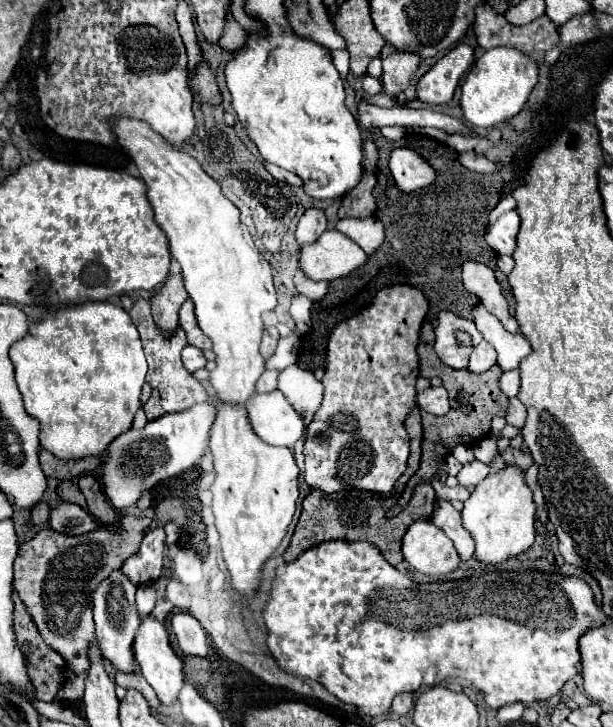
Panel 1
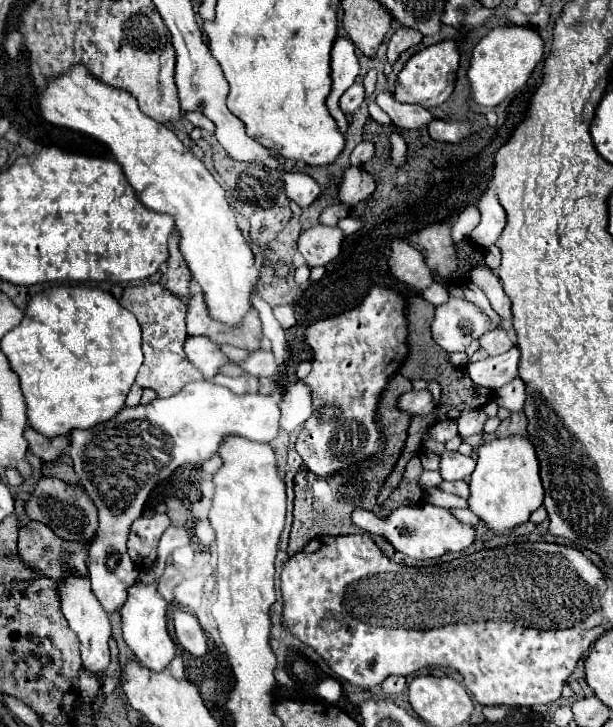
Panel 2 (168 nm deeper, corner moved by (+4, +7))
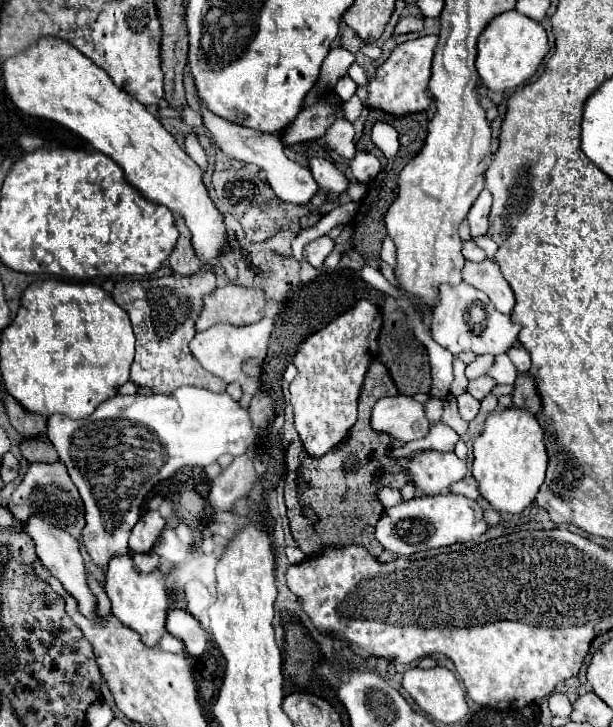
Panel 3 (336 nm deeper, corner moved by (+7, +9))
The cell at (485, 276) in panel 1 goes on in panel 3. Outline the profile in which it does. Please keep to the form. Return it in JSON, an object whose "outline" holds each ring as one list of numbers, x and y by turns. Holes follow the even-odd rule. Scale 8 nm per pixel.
{"outline":[[486,259,482,263,466,261,466,265,462,269,462,279,466,283,474,285,476,289,484,291,500,313,504,313,504,315,512,313,514,303,516,303,514,293,512,293,508,281,504,279,504,275,500,273,498,263,494,259]]}

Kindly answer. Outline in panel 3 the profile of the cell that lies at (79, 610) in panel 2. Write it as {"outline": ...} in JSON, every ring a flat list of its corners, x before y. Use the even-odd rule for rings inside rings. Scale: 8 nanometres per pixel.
{"outline":[[26,519,22,523,22,531,26,535,30,535,30,539,36,543,36,555,40,557,42,565,66,587,66,591,70,595,76,597,78,605,80,605,80,611,86,615,86,617,94,617,94,611,96,611,96,597,92,595,92,591,88,589,86,585,86,573,84,573,84,559,80,555,80,545,78,541,74,541,74,537,42,519]]}

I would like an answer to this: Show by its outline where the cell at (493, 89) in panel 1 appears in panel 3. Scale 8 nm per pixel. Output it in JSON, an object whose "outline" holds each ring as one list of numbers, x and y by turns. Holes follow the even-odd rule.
{"outline":[[516,9,506,11,498,17,494,17,482,35,478,37,478,57,476,57,476,69,482,79,482,83,492,91,506,91,514,89,522,83,526,83,542,65,546,53,550,51,546,31,544,27,526,17,520,15]]}

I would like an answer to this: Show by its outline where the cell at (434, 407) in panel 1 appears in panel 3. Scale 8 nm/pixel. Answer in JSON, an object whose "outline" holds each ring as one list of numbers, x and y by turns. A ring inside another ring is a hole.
{"outline":[[404,395,378,399,372,409,370,425,374,431,386,433,402,443,422,439,430,429,424,405]]}

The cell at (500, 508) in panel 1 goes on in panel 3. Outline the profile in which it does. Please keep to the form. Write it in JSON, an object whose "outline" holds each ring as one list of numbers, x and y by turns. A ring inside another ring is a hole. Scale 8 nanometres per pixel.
{"outline":[[518,407,498,409,486,417,482,435,474,441,472,475,480,483,480,493,500,513,522,513,536,497,548,467,548,451,544,443,544,423,538,415]]}

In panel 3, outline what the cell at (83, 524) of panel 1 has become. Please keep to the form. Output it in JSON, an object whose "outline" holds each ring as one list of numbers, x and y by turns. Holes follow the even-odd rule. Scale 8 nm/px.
{"outline":[[54,461,54,463,30,463,28,473,24,475,22,483,14,489,8,509,14,517,18,517,20,521,28,519,30,515,38,515,40,519,62,527,64,531,68,531,74,539,80,539,82,535,82,527,86,525,84,521,84,505,82,499,78,495,78,489,74,487,66,467,62,461]]}

